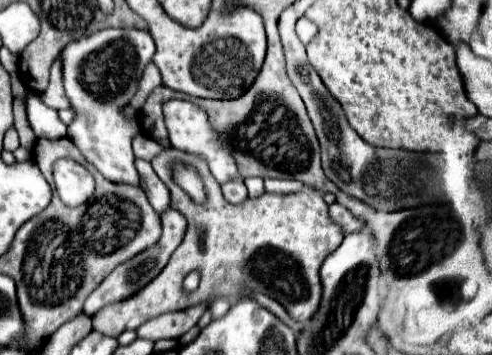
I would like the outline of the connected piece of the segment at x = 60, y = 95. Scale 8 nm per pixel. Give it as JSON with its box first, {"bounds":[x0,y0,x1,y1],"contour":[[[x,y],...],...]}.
{"bounds":[42,59,70,109],"contour":[[[60,59],[54,61],[52,65],[52,73],[50,73],[50,85],[48,89],[42,93],[42,101],[52,107],[52,109],[68,109],[70,103],[64,95],[64,85],[62,85],[62,67],[60,67]]]}

